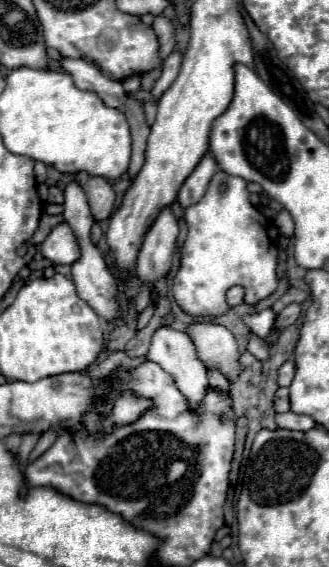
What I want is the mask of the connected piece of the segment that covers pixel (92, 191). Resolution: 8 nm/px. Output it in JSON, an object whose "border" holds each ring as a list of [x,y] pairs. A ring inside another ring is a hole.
{"border":[[[85,172],[75,174],[75,180],[83,188],[83,192],[87,194],[93,218],[97,222],[109,218],[111,212],[113,212],[113,208],[115,208],[115,192],[113,192],[111,184],[105,178],[89,176]]]}

